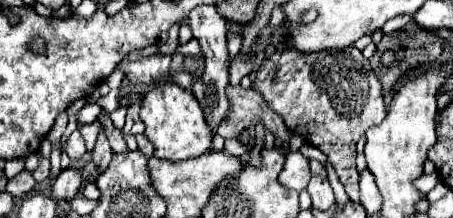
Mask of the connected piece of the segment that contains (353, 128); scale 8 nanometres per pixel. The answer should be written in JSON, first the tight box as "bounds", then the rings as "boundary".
{"bounds":[253,47,385,201],"boundary":[[[357,47],[349,49],[325,49],[325,53],[293,53],[293,49],[277,49],[269,59],[265,59],[257,71],[253,87],[263,95],[267,105],[277,111],[291,133],[301,135],[309,145],[321,149],[327,159],[333,163],[341,183],[351,201],[359,201],[359,173],[355,167],[355,143],[365,135],[373,125],[379,125],[385,119],[385,103],[381,81],[373,73],[369,61]]]}

